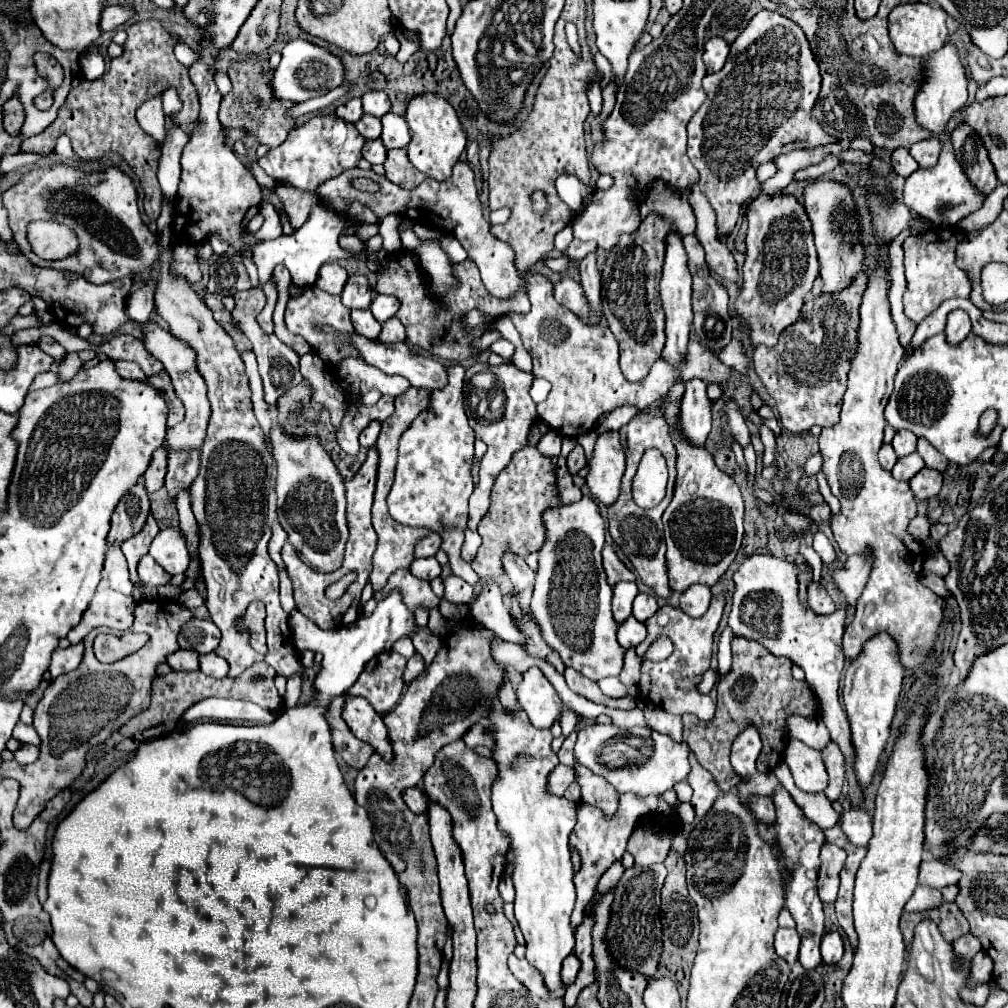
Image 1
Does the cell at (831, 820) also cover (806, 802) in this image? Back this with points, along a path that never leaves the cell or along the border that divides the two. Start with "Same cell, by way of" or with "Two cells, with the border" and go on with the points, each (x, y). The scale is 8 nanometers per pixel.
Same cell, by way of (819, 812)

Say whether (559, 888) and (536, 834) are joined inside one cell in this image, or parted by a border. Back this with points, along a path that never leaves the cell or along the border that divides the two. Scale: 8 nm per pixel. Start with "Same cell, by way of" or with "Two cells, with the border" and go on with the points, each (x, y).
Same cell, by way of (548, 858)

